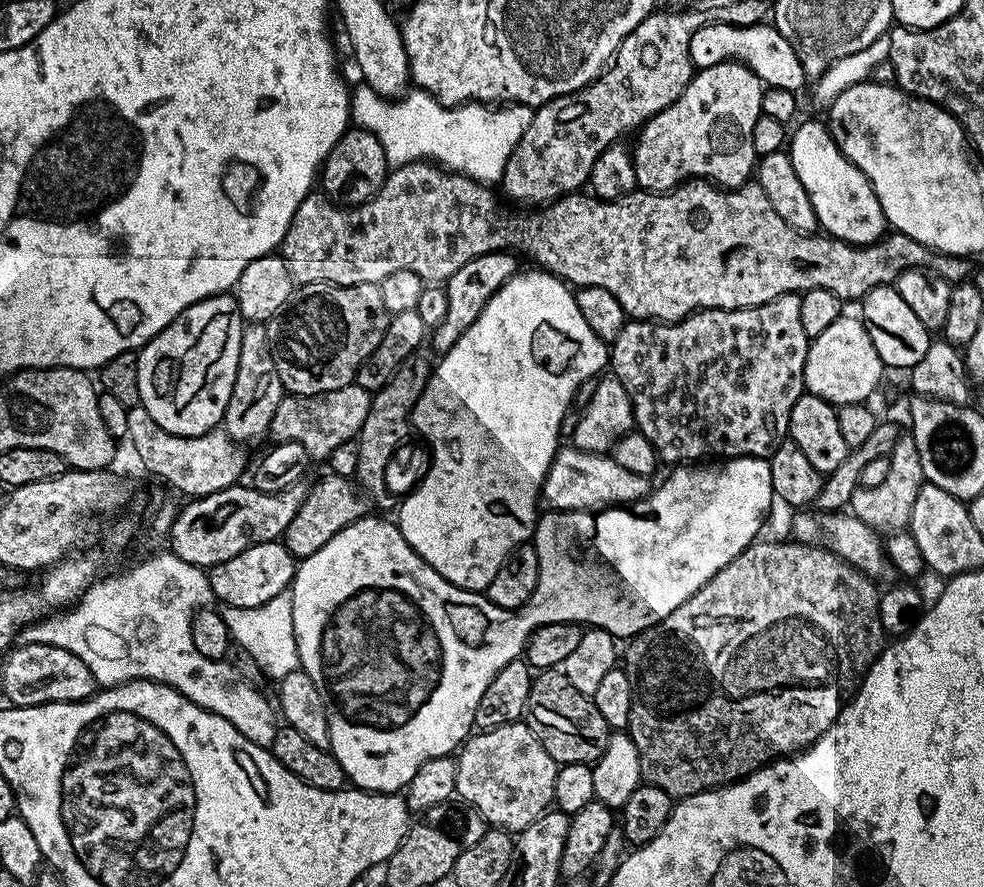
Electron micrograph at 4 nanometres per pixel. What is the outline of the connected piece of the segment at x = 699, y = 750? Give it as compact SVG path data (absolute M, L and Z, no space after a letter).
M791 538L753 542L744 548L734 562L730 562L710 582L706 582L678 610L666 614L662 622L631 637L628 653L623 653L622 667L628 673L632 687L632 705L627 733L632 737L640 759L640 775L643 783L658 786L677 801L685 800L711 788L722 788L749 776L751 772L772 763L773 760L799 754L814 743L838 718L845 704L856 694L870 666L886 647L886 633L878 610L881 589L869 576L863 576L854 566L838 558L820 544L797 544Z

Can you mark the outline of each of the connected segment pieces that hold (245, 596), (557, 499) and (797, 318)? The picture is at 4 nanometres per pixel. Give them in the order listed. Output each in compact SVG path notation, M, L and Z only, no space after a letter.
M271 540L250 546L246 550L242 550L242 554L234 554L234 558L214 565L207 573L208 585L212 588L213 597L217 601L221 600L221 605L229 608L253 608L262 606L266 602L270 602L270 598L278 598L278 594L289 591L292 579L296 576L297 567L297 557L288 553L284 543Z
M564 446L557 451L544 479L542 504L553 512L604 511L605 508L632 506L647 500L653 491L653 481L642 474L633 474L626 466L618 466L611 455L584 452L581 448Z
M795 292L774 298L770 302L760 304L756 308L701 308L687 316L685 320L675 322L657 322L654 320L629 319L624 325L622 334L610 344L611 375L626 386L626 394L630 394L630 402L636 419L635 427L654 446L657 457L668 466L680 466L685 462L700 462L703 456L712 458L731 458L734 456L771 457L785 443L788 436L790 410L798 398L805 395L804 371L810 337L802 330L802 302Z

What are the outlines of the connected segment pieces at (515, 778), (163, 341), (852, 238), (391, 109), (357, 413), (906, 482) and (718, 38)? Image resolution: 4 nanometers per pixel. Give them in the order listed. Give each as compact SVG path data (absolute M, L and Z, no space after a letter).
M517 722L515 724L503 724L497 728L486 728L477 731L475 734L469 735L468 739L460 745L456 761L456 796L464 799L471 811L480 813L483 820L487 820L493 828L503 828L504 831L513 834L519 834L526 826L530 826L530 822L534 822L543 812L549 811L550 805L553 803L552 795L554 794L554 778L556 777L556 769L558 767L556 760L550 758L550 754L546 754L546 750L542 746L542 742L538 742L538 738L531 730L527 723Z
M221 294L219 296L207 296L197 304L192 304L186 310L182 310L180 316L175 316L173 320L160 331L154 339L149 340L143 348L139 349L136 361L138 362L138 390L140 391L140 404L148 411L150 418L162 426L171 436L201 436L207 432L213 431L223 421L226 402L230 402L230 390L234 386L234 378L238 370L238 350L242 346L242 334L246 327L246 321L240 315L240 307L236 301L235 295Z
M821 121L799 124L795 125L796 133L790 136L790 155L802 186L806 186L806 194L810 194L817 225L827 235L848 244L872 244L881 239L886 232L884 211L862 170L844 157Z
M359 86L360 88L353 87L350 92L350 120L357 128L365 128L368 132L372 132L382 142L382 146L386 150L386 158L389 165L399 166L402 164L412 164L416 160L425 162L435 162L437 165L443 166L445 169L451 170L461 176L469 176L470 179L477 182L493 182L492 180L499 181L504 175L504 167L510 158L510 154L514 150L514 146L522 138L522 134L526 130L526 126L530 126L534 112L529 105L526 104L513 104L511 106L485 106L479 102L470 104L462 104L459 106L445 106L438 100L433 100L429 92L423 90L409 90L399 97L395 102L389 102L385 97L379 96L374 89L367 86Z
M355 382L317 396L285 395L278 410L274 410L271 439L274 438L273 441L281 444L293 440L306 446L309 457L326 458L334 450L334 446L342 446L342 442L353 439L359 433L362 422L366 422L372 397L373 393Z
M901 435L888 461L890 474L886 474L882 486L857 487L850 505L851 515L866 522L866 526L870 526L875 532L881 534L902 532L908 528L914 510L914 498L918 498L918 490L926 483L922 474L922 458L918 458L918 446L914 446L911 435Z
M709 22L705 28L697 27L692 34L690 50L693 65L697 69L709 68L721 64L723 60L735 60L745 64L758 78L770 88L781 88L799 93L800 80L804 76L804 68L798 62L798 54L794 54L794 46L782 38L782 34L771 23L761 22L754 26L739 28L733 24L717 24Z

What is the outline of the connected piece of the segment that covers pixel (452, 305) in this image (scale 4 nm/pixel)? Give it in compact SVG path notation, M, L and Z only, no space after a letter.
M508 250L487 252L481 256L475 256L459 270L454 270L454 274L443 285L446 294L446 318L442 318L442 322L438 322L438 326L431 329L430 332L430 344L432 340L432 348L436 354L449 352L454 346L454 342L458 342L458 338L462 338L462 334L466 334L466 330L470 330L470 326L474 326L474 318L478 318L478 314L482 314L486 302L490 302L490 298L494 298L496 291L508 279L516 275L518 265L516 265L515 258L517 259Z

